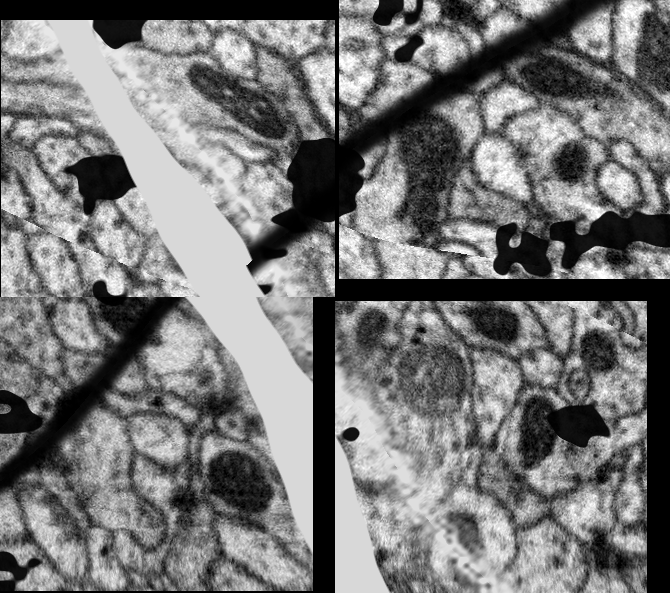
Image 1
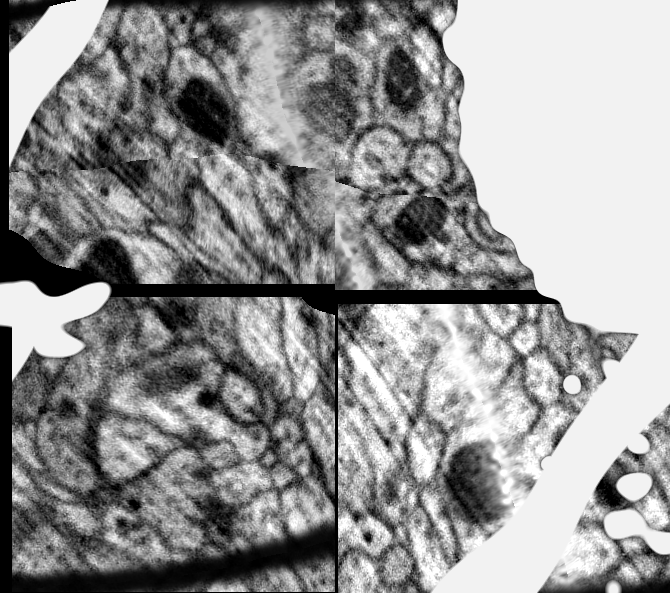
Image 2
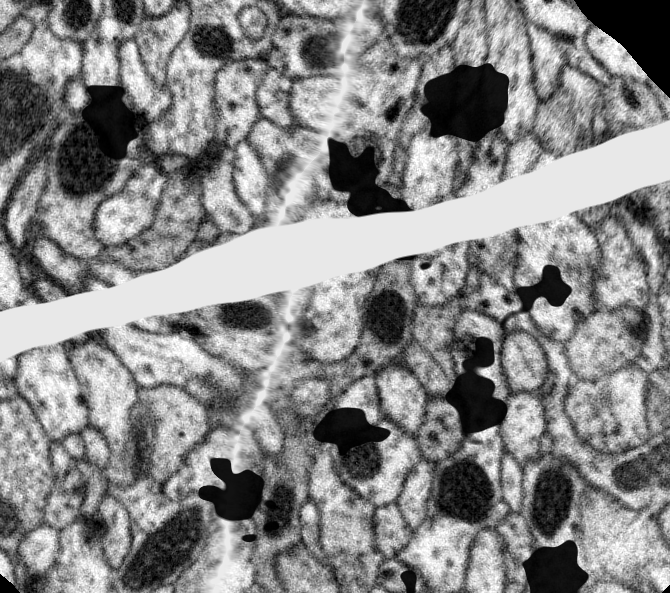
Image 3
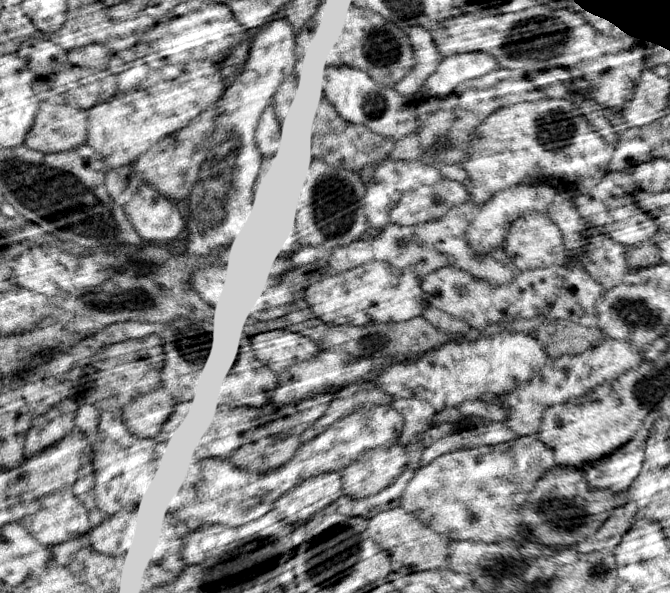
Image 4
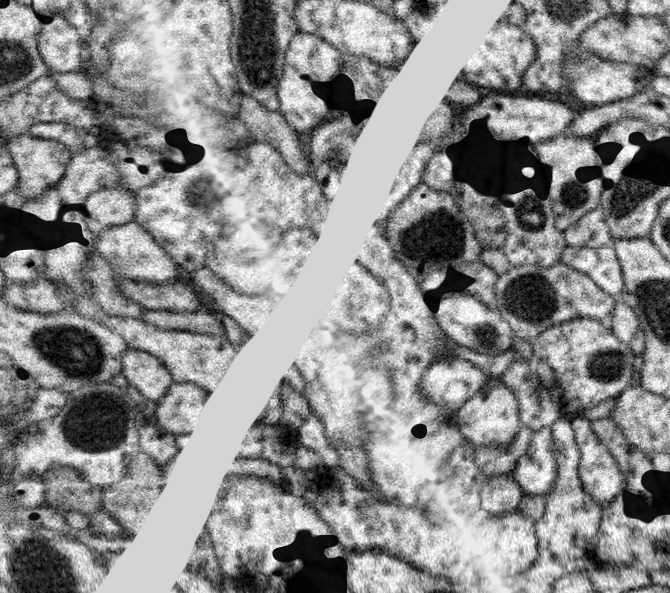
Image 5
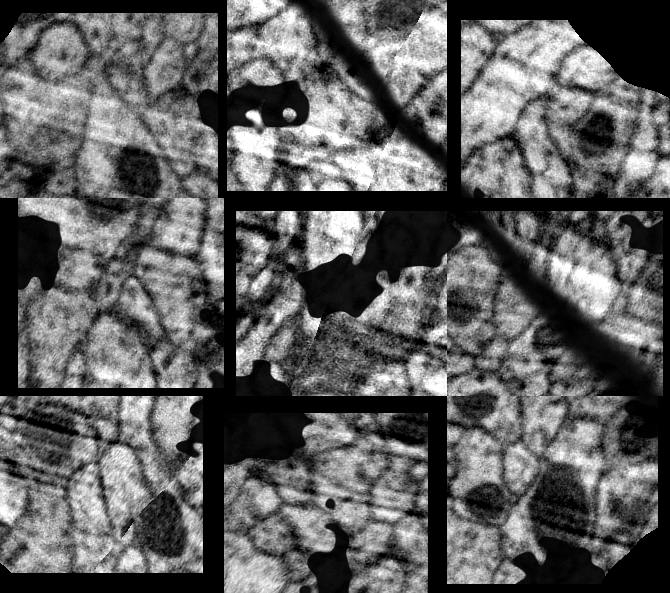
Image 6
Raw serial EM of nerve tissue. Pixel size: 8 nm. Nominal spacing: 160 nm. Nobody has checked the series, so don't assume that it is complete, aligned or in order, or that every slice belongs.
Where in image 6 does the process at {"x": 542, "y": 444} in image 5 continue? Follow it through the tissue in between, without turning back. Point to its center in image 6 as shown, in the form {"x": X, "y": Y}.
{"x": 322, "y": 538}

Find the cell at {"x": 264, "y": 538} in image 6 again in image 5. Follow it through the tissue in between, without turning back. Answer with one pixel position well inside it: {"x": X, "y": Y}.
{"x": 501, "y": 493}

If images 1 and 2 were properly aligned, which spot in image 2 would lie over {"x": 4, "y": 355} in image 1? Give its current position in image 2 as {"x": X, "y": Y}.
{"x": 365, "y": 463}

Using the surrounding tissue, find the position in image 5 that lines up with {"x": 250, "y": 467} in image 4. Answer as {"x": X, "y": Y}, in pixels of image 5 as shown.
{"x": 126, "y": 292}

